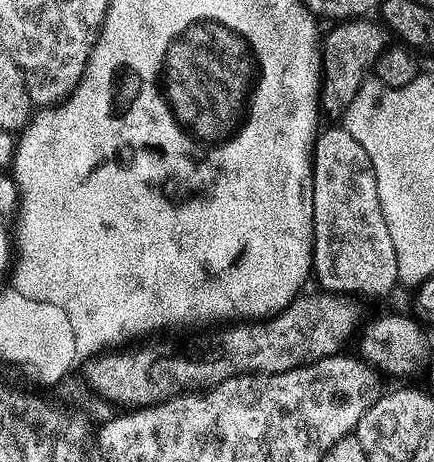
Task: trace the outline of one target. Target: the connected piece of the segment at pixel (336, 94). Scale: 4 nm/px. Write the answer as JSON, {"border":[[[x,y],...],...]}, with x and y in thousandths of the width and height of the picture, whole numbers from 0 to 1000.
{"border":[[[802,41],[781,48],[742,89],[744,182],[737,223],[751,238],[786,242],[797,225],[816,216],[818,201],[834,184],[864,126],[887,104],[889,84],[873,63],[848,41]]]}

